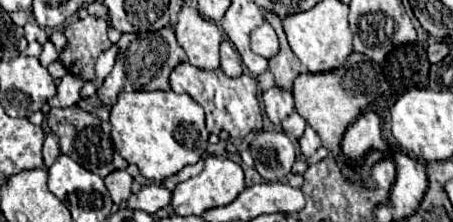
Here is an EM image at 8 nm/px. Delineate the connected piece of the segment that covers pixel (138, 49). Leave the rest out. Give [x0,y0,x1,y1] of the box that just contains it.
[97,26,187,106]

